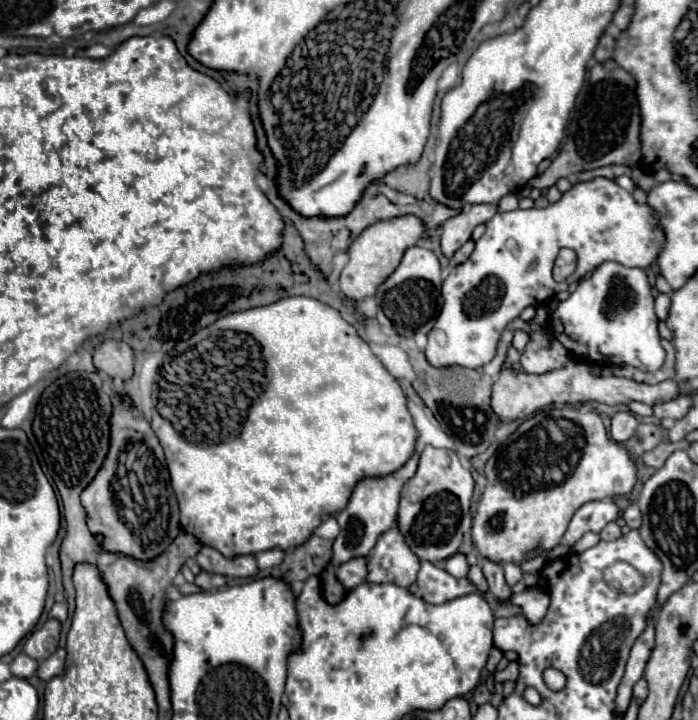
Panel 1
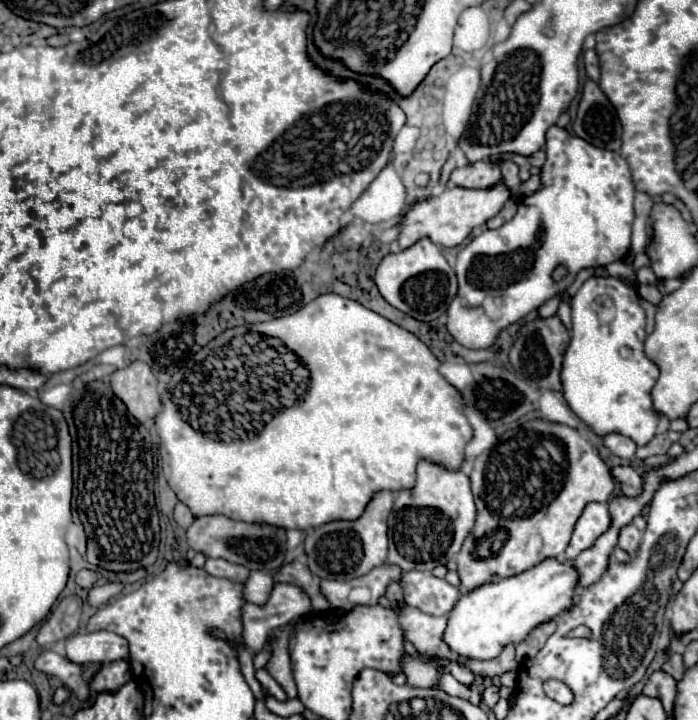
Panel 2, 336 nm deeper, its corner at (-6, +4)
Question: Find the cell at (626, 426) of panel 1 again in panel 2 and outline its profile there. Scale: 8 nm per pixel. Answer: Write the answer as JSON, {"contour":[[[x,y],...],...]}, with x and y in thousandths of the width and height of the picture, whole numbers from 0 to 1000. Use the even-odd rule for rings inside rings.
{"contour":[[[871,603],[871,606],[865,606],[865,619],[877,631],[883,631],[888,636],[908,636],[908,631],[911,631],[911,617],[903,608],[891,606],[891,603]]]}

